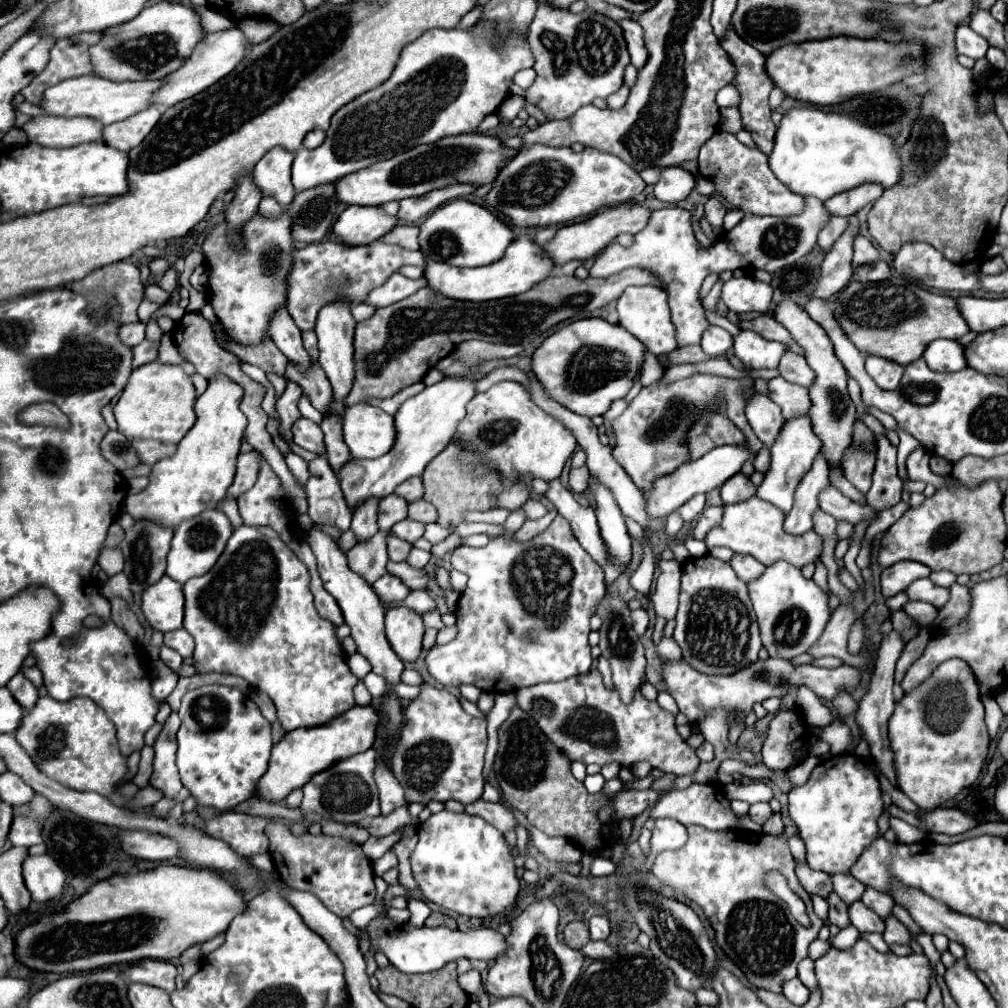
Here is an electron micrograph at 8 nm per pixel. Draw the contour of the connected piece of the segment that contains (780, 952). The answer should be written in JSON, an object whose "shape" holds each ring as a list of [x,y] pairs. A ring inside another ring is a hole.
{"shape":[[[688,825],[686,829],[688,829],[686,845],[676,851],[662,851],[654,861],[652,873],[664,885],[682,893],[684,897],[688,897],[692,903],[696,903],[704,911],[708,923],[716,931],[716,943],[742,969],[742,973],[752,985],[762,987],[772,993],[782,993],[782,983],[796,977],[798,963],[808,957],[808,945],[818,937],[818,931],[824,925],[812,911],[810,895],[804,891],[804,887],[800,885],[794,873],[796,861],[792,859],[792,853],[788,851],[786,837],[772,837],[772,835],[750,833],[742,829],[708,831],[700,825]],[[768,871],[780,871],[782,875],[786,875],[792,891],[798,893],[802,901],[806,903],[806,911],[812,923],[810,927],[804,927],[798,921],[780,921],[780,899],[764,887],[764,873]]]}

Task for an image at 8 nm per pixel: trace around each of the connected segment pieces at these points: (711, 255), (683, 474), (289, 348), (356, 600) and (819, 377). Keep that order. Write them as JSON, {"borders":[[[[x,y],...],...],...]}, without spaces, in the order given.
{"borders":[[[[812,195],[804,197],[804,211],[790,217],[754,217],[744,215],[744,219],[728,233],[724,233],[718,243],[710,249],[700,247],[694,237],[690,213],[680,207],[666,207],[654,211],[646,229],[634,235],[634,243],[630,247],[620,247],[620,243],[610,243],[604,251],[600,251],[590,267],[590,277],[610,277],[628,267],[646,267],[650,269],[668,291],[668,303],[672,311],[672,323],[676,327],[678,347],[700,345],[702,333],[708,329],[708,321],[704,317],[704,309],[698,301],[698,291],[706,275],[722,273],[726,269],[766,269],[774,273],[786,265],[796,263],[800,257],[808,255],[818,241],[820,229],[832,217],[824,203]]],[[[742,443],[742,445],[720,445],[720,447],[714,447],[712,451],[708,451],[704,457],[680,465],[672,475],[666,475],[664,479],[658,479],[656,487],[652,489],[652,495],[646,495],[648,515],[666,517],[672,511],[676,511],[676,507],[684,505],[688,499],[692,499],[694,495],[708,493],[712,489],[722,487],[724,481],[728,481],[732,475],[740,473],[742,465],[746,461],[752,461],[754,457],[756,457],[756,453],[746,443]]],[[[280,307],[272,313],[272,319],[268,321],[268,335],[280,347],[280,351],[292,359],[292,363],[300,363],[300,367],[308,367],[310,357],[306,349],[302,347],[300,329],[296,327],[294,319],[288,315],[286,307]]],[[[310,529],[304,539],[310,545],[316,559],[318,559],[318,573],[324,581],[324,589],[338,601],[338,605],[344,613],[344,619],[346,619],[348,627],[352,629],[352,637],[358,645],[358,653],[362,653],[372,663],[372,671],[376,675],[382,675],[388,683],[398,683],[400,673],[404,671],[404,663],[392,651],[392,647],[386,639],[386,633],[384,633],[384,607],[382,607],[378,595],[358,573],[354,573],[348,567],[346,553],[340,551],[336,541],[328,533],[318,531],[318,529]]],[[[780,303],[780,307],[774,311],[774,319],[780,321],[792,333],[794,341],[800,347],[804,347],[806,361],[808,361],[810,369],[816,373],[816,379],[810,385],[812,427],[822,441],[822,453],[828,459],[828,463],[840,465],[840,455],[844,453],[844,447],[848,447],[848,443],[852,441],[852,423],[856,421],[856,407],[846,389],[846,379],[848,379],[846,371],[844,371],[842,363],[836,359],[832,341],[828,339],[826,331],[818,323],[812,323],[812,319],[808,319],[808,313],[800,305]]]]}

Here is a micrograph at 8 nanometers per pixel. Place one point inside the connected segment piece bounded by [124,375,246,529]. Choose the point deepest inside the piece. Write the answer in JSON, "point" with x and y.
{"point":[196,478]}

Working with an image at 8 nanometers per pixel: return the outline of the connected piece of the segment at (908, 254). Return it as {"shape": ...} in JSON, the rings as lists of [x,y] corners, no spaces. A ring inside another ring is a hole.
{"shape":[[[904,243],[894,255],[892,267],[926,287],[940,291],[978,291],[980,283],[976,273],[966,275],[960,265],[938,255],[928,243]]]}

